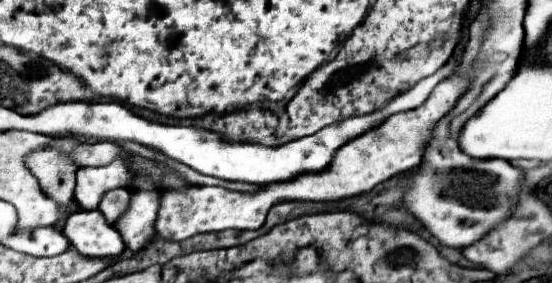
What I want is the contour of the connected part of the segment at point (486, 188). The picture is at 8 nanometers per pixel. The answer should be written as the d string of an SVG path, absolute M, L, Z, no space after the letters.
M463 113L463 115L455 117L447 129L445 129L445 121L441 121L437 125L435 137L431 139L431 145L425 149L421 169L409 177L411 183L405 191L407 211L411 215L415 215L423 223L423 227L429 229L429 233L433 237L439 239L441 245L459 247L459 249L477 243L491 229L495 229L499 223L507 221L513 215L515 205L521 195L521 189L523 189L523 181L525 181L523 169L511 165L505 159L475 159L475 157L463 153L463 149L459 147L459 133L467 121L469 121L469 117Z

